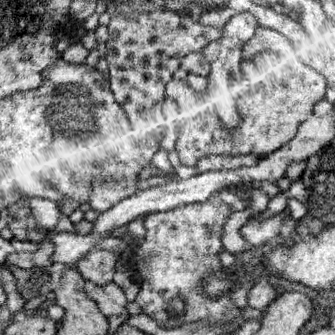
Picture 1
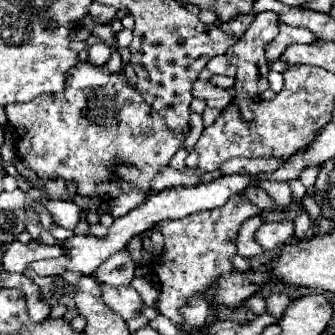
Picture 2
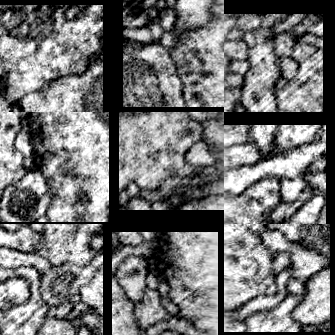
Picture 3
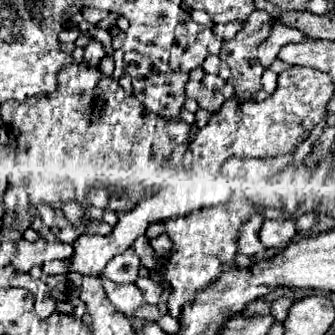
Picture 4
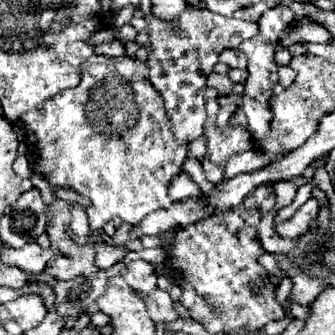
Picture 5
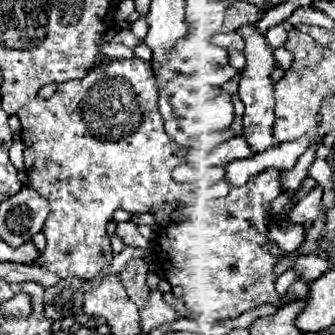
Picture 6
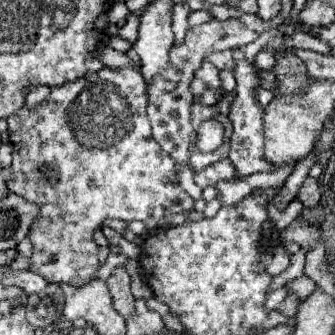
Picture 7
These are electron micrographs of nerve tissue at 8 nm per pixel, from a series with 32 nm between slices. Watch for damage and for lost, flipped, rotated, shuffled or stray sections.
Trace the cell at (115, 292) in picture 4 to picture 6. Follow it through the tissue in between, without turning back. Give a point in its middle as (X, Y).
(157, 314)

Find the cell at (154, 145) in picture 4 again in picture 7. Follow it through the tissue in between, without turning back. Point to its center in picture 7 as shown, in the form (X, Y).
(94, 131)

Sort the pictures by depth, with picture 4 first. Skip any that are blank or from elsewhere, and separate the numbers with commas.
4, 2, 1, 5, 3, 6, 7

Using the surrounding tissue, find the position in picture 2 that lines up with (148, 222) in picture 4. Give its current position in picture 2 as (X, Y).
(142, 222)

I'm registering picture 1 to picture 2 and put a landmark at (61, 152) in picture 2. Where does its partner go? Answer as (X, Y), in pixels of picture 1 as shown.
(29, 156)

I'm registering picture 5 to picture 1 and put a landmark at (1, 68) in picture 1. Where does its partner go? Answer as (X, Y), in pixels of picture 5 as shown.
(32, 73)

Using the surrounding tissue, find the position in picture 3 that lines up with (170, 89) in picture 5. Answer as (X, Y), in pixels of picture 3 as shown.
(192, 78)

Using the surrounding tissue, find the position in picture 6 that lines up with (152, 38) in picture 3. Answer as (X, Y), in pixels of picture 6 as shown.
(127, 52)

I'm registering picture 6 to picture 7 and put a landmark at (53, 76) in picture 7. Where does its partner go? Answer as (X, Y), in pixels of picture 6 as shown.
(63, 72)

